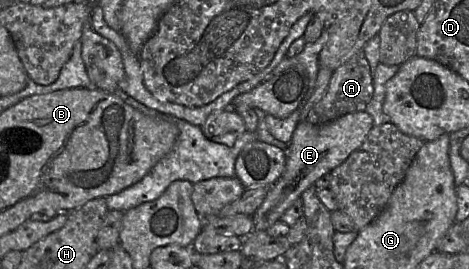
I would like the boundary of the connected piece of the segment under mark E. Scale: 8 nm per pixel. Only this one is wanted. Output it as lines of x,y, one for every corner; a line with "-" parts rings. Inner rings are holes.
366,111
349,113
320,125
302,120
288,144
285,168
281,177
269,187
264,201
252,216
253,229
266,231
280,220
282,214
301,197
306,189
314,186
321,176
330,173
357,150
373,127
373,118

